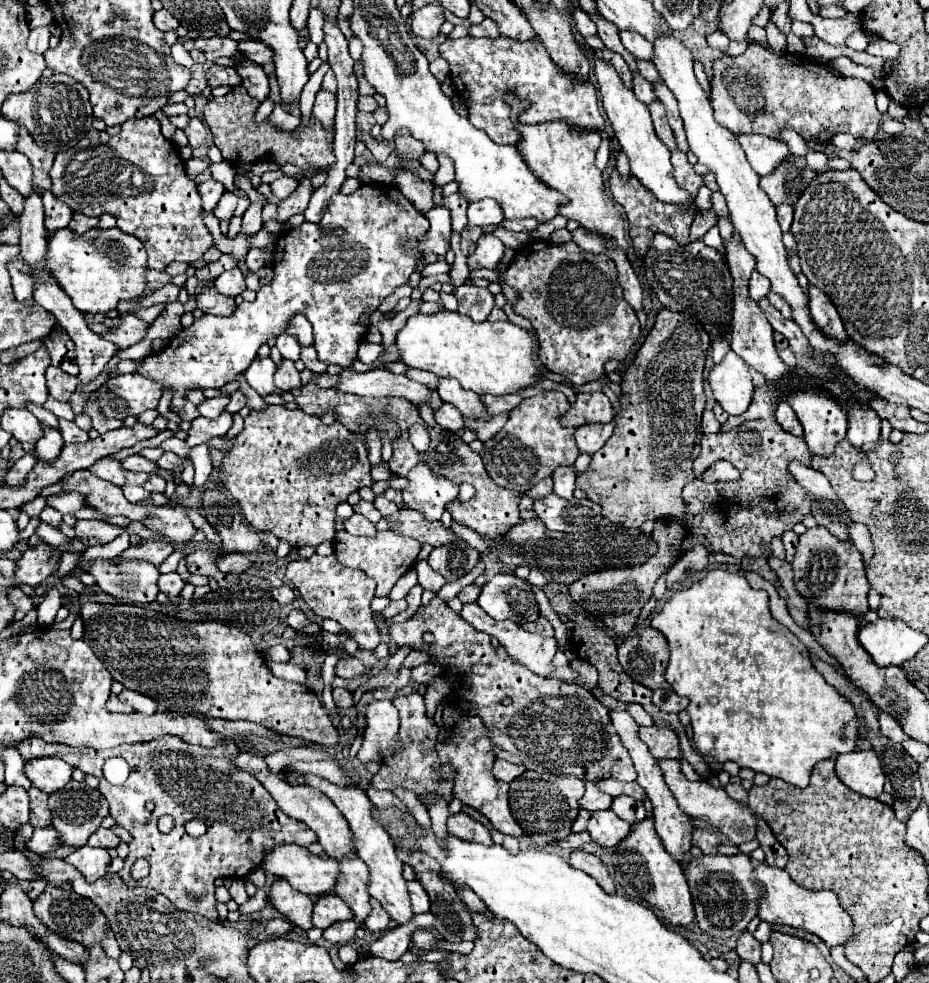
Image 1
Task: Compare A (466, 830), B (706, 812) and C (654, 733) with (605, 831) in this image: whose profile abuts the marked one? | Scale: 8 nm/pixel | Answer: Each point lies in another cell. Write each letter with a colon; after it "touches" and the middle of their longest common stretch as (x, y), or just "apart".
A: apart
B: apart
C: apart

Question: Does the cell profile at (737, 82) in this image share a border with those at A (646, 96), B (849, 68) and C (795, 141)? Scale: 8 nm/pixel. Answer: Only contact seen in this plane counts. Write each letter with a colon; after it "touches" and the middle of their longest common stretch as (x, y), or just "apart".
A: apart
B: touches (845, 75)
C: touches (792, 129)

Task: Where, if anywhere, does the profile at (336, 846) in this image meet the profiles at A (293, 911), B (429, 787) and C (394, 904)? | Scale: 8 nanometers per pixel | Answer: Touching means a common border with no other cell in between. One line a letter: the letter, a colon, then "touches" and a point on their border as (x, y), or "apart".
A: apart
B: apart
C: touches (330, 801)

